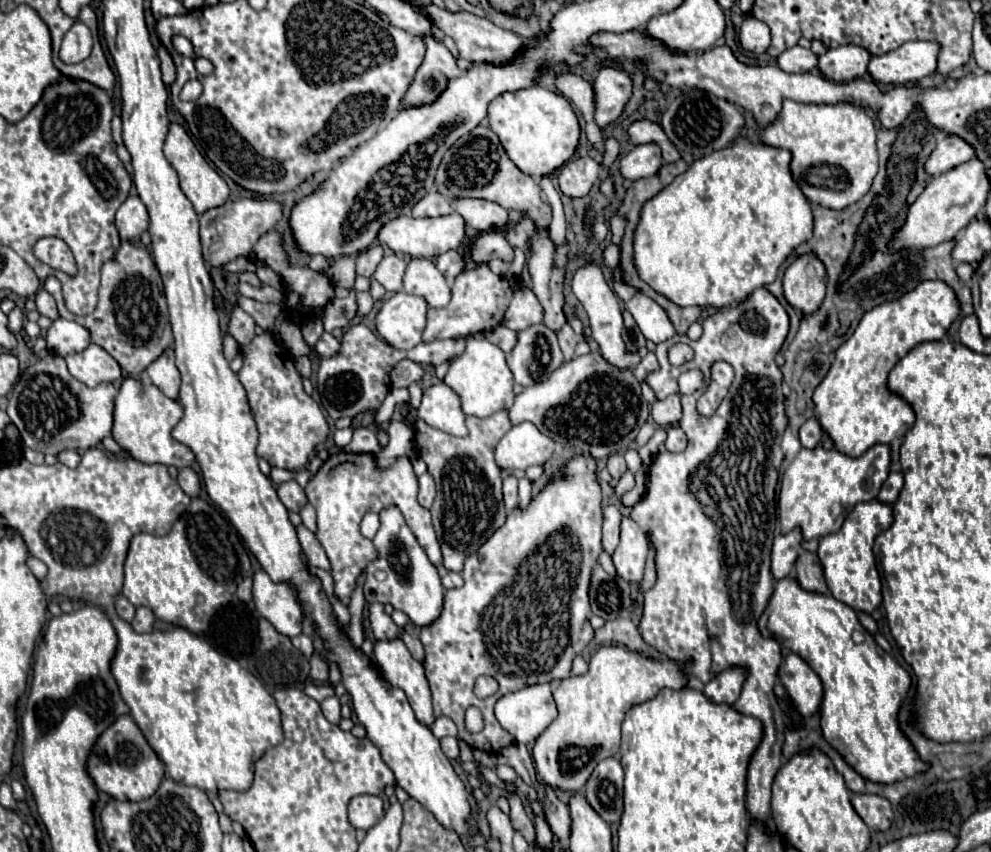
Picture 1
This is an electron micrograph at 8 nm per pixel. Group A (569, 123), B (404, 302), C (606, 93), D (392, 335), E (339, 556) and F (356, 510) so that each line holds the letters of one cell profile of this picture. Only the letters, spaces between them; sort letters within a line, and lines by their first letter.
A
B D
C
E F

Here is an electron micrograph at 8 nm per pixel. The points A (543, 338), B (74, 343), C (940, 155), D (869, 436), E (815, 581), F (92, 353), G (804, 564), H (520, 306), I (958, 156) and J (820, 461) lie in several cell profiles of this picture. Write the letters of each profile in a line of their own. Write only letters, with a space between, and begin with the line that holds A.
A
B
C I
D
E G
F
H
J

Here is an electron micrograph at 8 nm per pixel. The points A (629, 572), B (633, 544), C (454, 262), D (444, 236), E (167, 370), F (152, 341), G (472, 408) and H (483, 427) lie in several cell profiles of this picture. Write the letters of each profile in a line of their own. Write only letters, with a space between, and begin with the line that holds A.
A B
C
D
E
F
G
H

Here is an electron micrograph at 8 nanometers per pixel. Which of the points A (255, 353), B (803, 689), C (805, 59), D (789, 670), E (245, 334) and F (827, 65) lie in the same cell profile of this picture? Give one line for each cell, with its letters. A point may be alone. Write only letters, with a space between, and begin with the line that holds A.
A
B D
C
E
F

